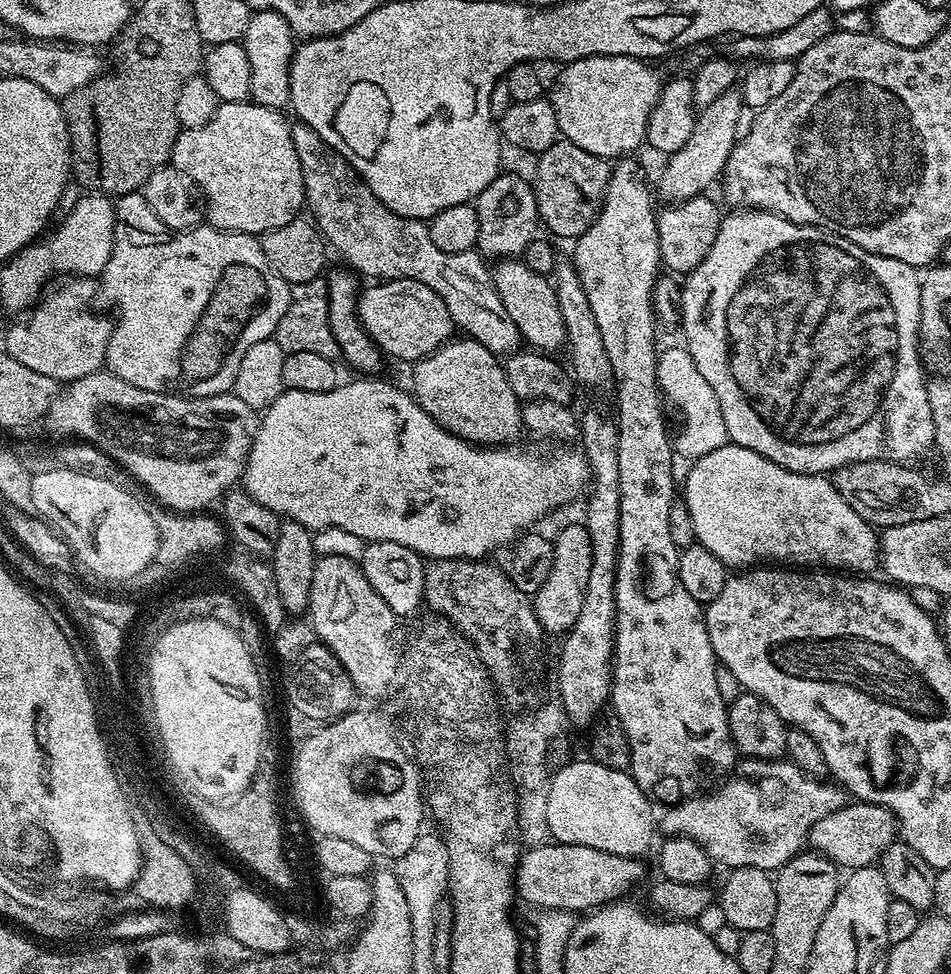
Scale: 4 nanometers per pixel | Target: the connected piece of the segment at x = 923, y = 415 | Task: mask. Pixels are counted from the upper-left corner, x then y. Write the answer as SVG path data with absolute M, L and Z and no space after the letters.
M732 210L729 213L729 216L727 213L721 219L718 238L714 238L714 246L710 246L710 254L706 254L706 258L702 258L702 262L693 272L689 272L683 277L684 289L680 292L680 324L684 327L685 340L683 340L683 343L688 349L690 358L694 358L694 364L698 366L702 378L706 378L706 382L710 382L710 387L714 389L714 394L718 394L718 406L722 406L722 419L726 422L729 441L742 446L746 450L754 450L758 454L762 454L762 458L770 458L770 462L774 462L786 470L798 474L810 474L811 476L831 474L848 463L870 462L871 460L912 462L915 456L922 455L927 448L931 449L934 444L934 418L930 418L930 398L928 397L928 385L926 375L924 376L924 368L920 365L921 341L918 339L920 336L921 273L917 269L911 268L906 262L898 262L898 258L886 258L878 254L870 254L870 250L862 250L862 246L854 246L854 242L850 242L846 238L835 236L834 233L826 232L822 228L811 228L805 224L795 224L773 212Z

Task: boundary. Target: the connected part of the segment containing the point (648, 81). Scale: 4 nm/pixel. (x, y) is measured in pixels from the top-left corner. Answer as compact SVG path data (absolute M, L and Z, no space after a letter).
M587 56L581 60L570 60L563 65L556 85L551 85L550 99L554 114L558 118L560 136L582 146L595 156L624 158L646 144L646 126L650 114L660 97L662 77L652 69L651 63L635 60L632 56Z

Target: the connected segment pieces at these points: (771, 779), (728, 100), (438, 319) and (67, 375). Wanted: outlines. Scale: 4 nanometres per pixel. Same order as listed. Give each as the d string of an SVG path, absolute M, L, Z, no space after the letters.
M787 758L748 760L746 766L748 776L733 775L715 790L705 791L688 800L681 800L679 804L665 807L664 817L661 820L659 817L658 828L659 831L660 828L664 831L665 837L690 837L694 842L698 842L698 846L702 846L702 850L706 850L706 854L717 865L725 864L725 869L757 868L772 874L797 855L803 849L800 847L805 847L806 837L812 831L814 822L818 822L818 818L826 818L826 814L834 814L834 810L844 807L846 793L839 784L806 774Z
M736 86L728 88L726 94L716 98L714 102L703 105L697 111L694 130L686 146L682 146L682 150L671 153L667 157L668 165L660 172L658 196L661 201L664 199L664 202L679 202L688 200L691 196L703 196L715 180L717 183L723 177L726 162L742 132L740 115L745 115L745 112L744 93Z
M381 280L379 282L369 283L369 288L366 287L359 293L359 309L361 325L369 334L369 338L377 345L380 352L385 357L393 356L396 360L409 360L409 362L415 362L423 360L425 356L428 356L431 352L437 352L441 346L448 343L454 336L454 325L450 314L446 310L446 302L442 302L442 298L438 298L438 294L434 294L434 290L430 290L430 286L422 286L422 282L414 282L413 280Z
M73 276L65 279L56 289L45 291L34 307L23 313L8 328L4 336L3 351L7 352L22 366L34 370L37 374L46 374L46 378L54 378L58 382L71 382L78 378L86 378L86 374L94 374L105 367L104 355L110 342L113 321L99 316L92 309L92 299L98 296L98 284L95 279L87 276Z

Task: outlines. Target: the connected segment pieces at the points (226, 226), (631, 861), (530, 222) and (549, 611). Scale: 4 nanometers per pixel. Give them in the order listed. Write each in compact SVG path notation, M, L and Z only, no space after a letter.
M221 102L214 118L210 118L206 126L181 128L176 135L171 167L182 170L186 178L195 182L202 193L202 200L206 205L206 220L211 227L227 232L263 234L278 230L278 226L286 226L286 222L301 215L306 204L304 175L298 162L298 150L294 150L292 124L284 114L283 111L251 102Z
M545 842L543 844L538 844L527 849L528 853L521 855L519 857L516 866L516 879L514 881L515 891L528 904L533 904L533 909L543 910L545 908L561 908L567 912L574 912L577 914L587 914L597 908L602 908L606 904L613 903L621 898L627 897L628 892L640 879L644 876L644 860L634 857L634 856L623 856L622 854L610 854L606 850L594 850L594 846L578 846L577 844L557 844L555 842Z
M505 171L496 176L482 194L478 194L474 207L478 214L478 238L476 248L485 258L520 258L523 257L526 246L537 239L540 215L536 205L536 189L520 176Z
M583 523L568 524L552 540L554 546L554 564L550 566L550 574L546 582L531 597L537 621L545 633L560 632L567 634L578 622L578 614L582 611L582 598L586 598L586 582L590 579L590 534Z

